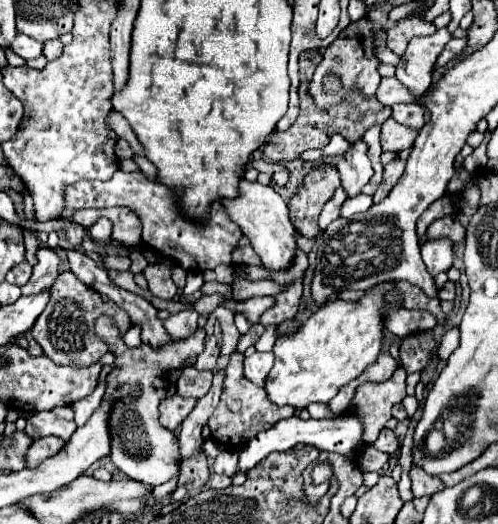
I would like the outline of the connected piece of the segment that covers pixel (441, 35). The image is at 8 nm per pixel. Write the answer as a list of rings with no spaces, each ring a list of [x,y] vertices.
[[[446,27],[438,29],[434,35],[410,39],[406,53],[396,65],[396,77],[402,81],[402,85],[406,85],[416,95],[424,93],[432,83],[436,59],[450,39],[452,35]]]

